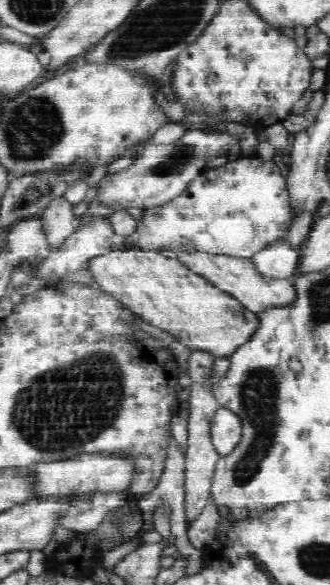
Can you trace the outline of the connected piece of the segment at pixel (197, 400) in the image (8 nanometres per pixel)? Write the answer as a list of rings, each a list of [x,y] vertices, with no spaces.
[[[195,350],[191,352],[190,359],[187,360],[189,365],[188,372],[193,380],[192,391],[190,398],[189,407],[189,418],[188,418],[188,448],[186,454],[186,520],[190,523],[197,517],[205,504],[208,502],[207,498],[210,493],[210,488],[212,487],[212,482],[214,478],[214,472],[217,466],[217,462],[220,457],[217,455],[213,443],[211,440],[211,435],[209,432],[209,418],[213,416],[215,408],[219,404],[212,394],[212,388],[204,384],[204,380],[207,376],[207,368],[211,366],[214,357],[209,355],[207,352],[201,352]]]

